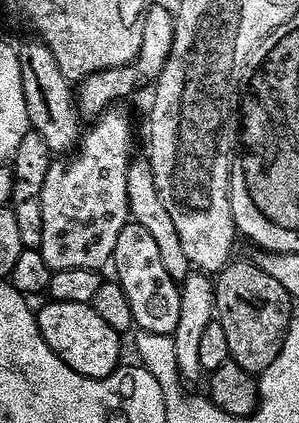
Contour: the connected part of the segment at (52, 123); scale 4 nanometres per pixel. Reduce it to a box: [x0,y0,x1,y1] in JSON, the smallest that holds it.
[17,39,82,155]

